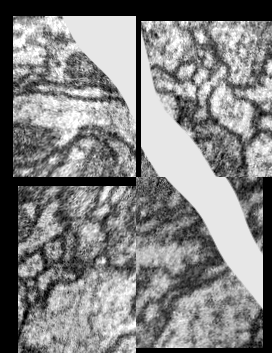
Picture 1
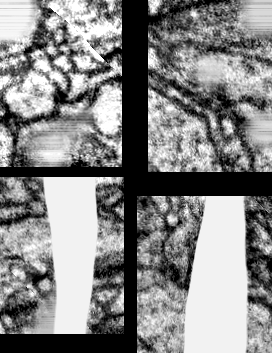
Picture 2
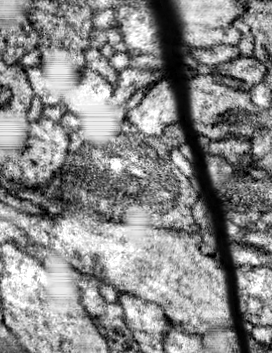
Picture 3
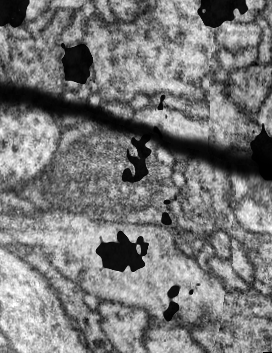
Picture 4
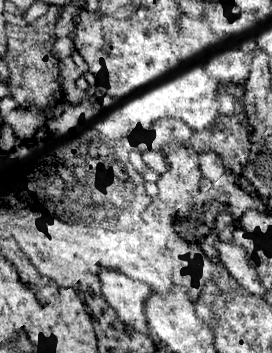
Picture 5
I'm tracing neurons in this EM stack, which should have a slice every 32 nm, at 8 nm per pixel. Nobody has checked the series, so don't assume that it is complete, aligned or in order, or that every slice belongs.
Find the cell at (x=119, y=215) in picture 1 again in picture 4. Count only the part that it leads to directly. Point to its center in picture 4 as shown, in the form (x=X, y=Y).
(x=114, y=174)

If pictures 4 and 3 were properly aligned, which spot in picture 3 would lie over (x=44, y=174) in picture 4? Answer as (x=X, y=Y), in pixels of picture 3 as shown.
(x=53, y=176)

